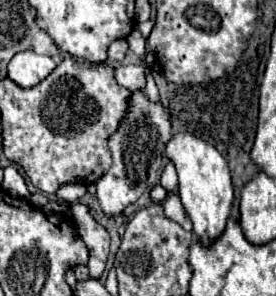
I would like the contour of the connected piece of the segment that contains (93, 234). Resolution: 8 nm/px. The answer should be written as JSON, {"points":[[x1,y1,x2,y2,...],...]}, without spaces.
{"points":[[71,204,69,214,81,234,81,238,85,240,87,248,89,248,89,276,91,278,101,278,105,272,105,260,109,254,109,234,103,226,99,226,95,222,95,218,91,216,89,208,85,204]]}

